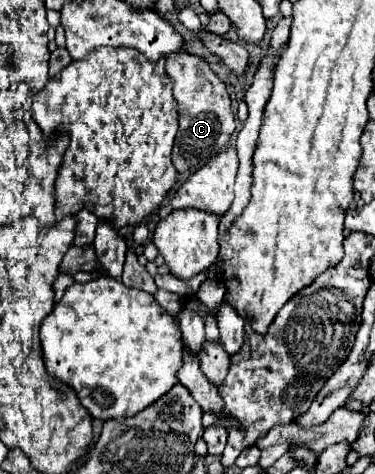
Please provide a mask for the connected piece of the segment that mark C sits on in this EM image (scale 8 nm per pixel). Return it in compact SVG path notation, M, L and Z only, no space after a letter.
M173 52L167 56L167 74L173 78L173 96L179 110L179 132L173 148L173 164L177 172L195 172L207 160L227 148L231 134L235 132L235 114L225 84L213 74L209 64L193 54Z

